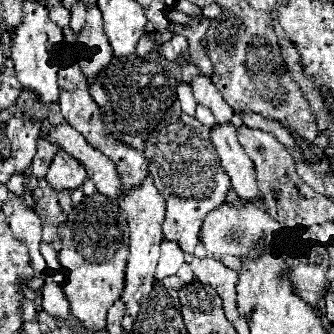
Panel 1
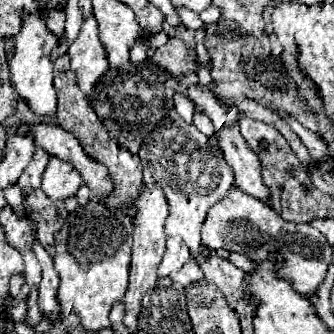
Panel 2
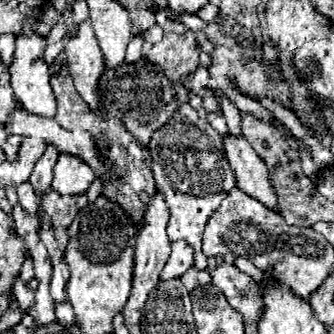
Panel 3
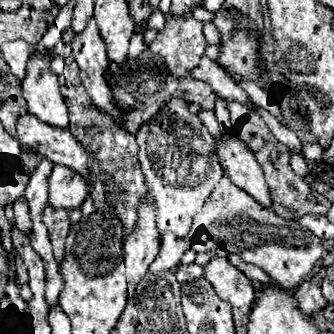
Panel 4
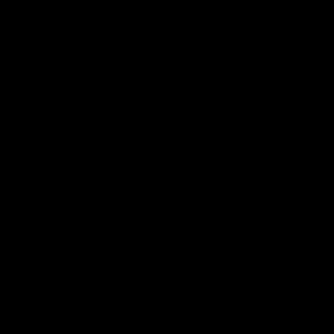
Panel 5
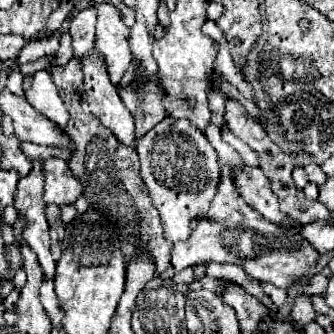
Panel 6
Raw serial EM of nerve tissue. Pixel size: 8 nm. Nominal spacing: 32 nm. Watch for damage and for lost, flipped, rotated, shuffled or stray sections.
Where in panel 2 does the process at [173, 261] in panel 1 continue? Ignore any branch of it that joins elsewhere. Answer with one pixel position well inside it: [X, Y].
[178, 254]

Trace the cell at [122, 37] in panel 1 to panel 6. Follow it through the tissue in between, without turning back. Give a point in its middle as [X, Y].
[112, 35]

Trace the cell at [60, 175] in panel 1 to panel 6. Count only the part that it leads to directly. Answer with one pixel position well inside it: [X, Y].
[62, 190]

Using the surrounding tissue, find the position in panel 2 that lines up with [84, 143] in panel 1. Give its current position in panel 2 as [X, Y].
[80, 148]

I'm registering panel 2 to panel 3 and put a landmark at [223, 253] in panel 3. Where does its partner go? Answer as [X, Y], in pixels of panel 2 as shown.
[219, 250]

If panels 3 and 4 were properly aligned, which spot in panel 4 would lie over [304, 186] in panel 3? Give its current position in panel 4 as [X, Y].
[293, 179]

